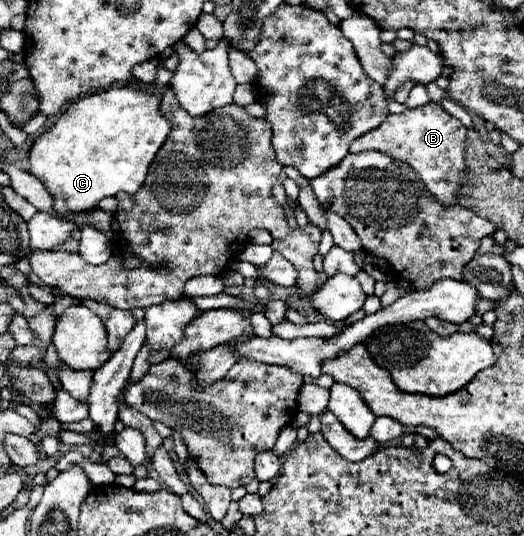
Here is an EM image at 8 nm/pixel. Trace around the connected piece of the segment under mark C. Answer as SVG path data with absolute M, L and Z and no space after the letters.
M131 85L87 95L73 101L55 125L33 141L33 147L29 149L29 173L35 175L53 195L53 211L59 217L93 209L103 197L111 197L119 191L133 195L143 185L147 169L171 129L171 123L159 113L159 103L159 97Z

